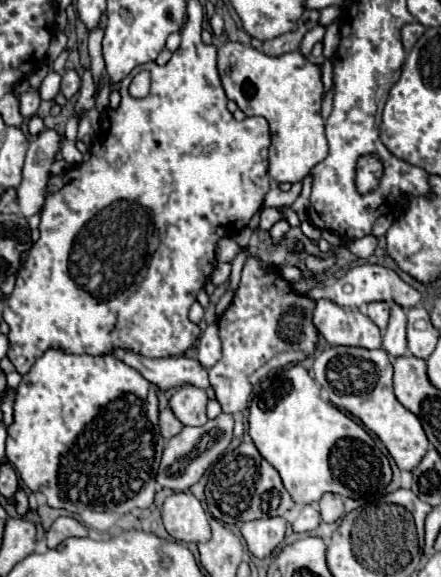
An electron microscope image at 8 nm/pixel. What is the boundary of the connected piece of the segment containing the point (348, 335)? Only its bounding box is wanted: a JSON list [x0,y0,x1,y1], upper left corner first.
[313,300,381,346]

